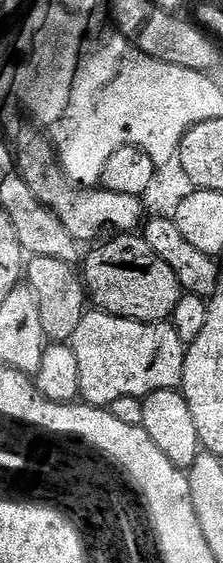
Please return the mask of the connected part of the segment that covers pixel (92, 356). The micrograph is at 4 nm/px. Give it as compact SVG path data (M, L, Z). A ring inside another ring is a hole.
M100 311L86 312L85 318L75 327L71 342L75 359L79 362L80 400L86 405L108 407L115 399L140 397L144 399L160 389L181 389L181 380L185 370L187 347L175 335L172 324L156 321L132 321Z

